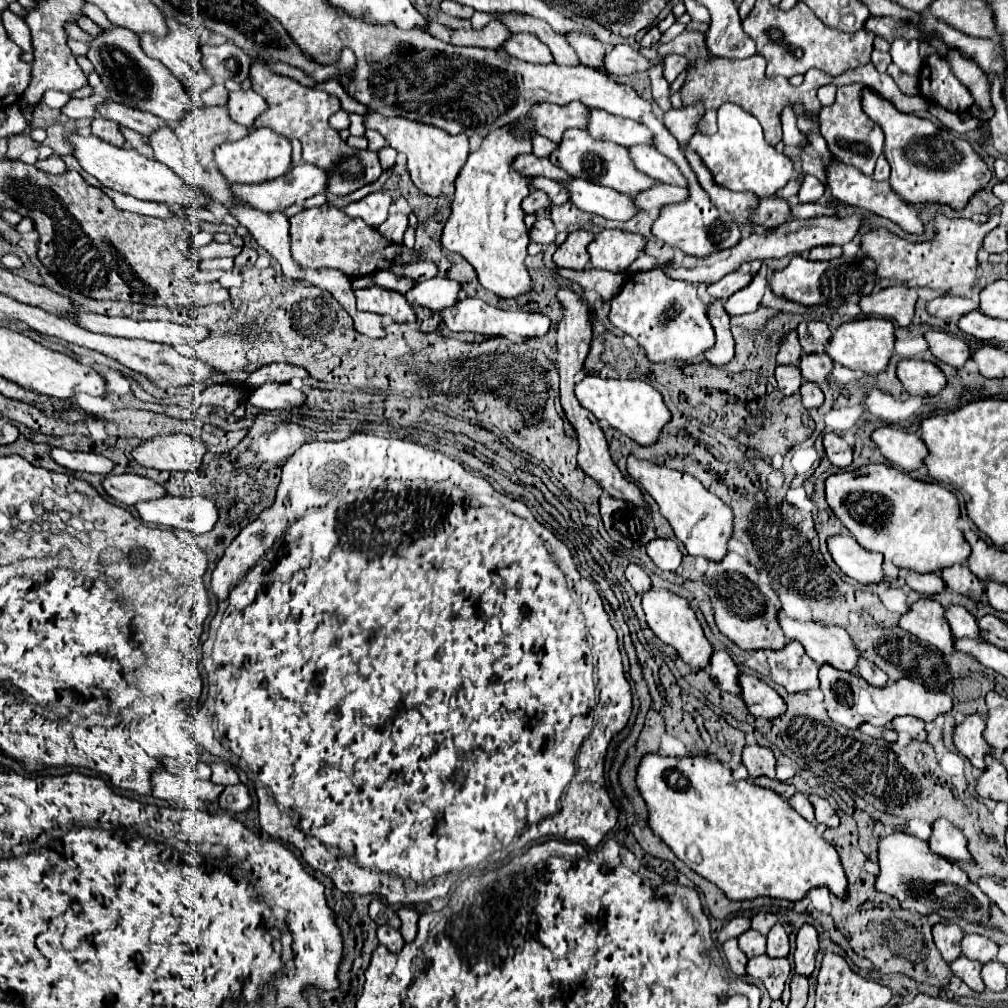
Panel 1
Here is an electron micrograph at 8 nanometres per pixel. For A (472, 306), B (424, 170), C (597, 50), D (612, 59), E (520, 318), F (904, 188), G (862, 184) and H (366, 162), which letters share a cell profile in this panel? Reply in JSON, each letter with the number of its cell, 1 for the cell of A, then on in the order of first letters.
{"A":1,"B":2,"C":3,"D":4,"E":1,"F":5,"G":6,"H":7}

